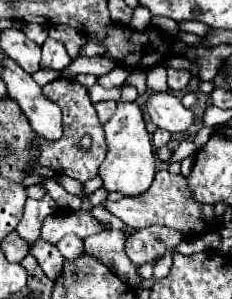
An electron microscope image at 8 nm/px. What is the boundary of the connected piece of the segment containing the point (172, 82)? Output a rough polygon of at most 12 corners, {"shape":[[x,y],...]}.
{"shape":[[167,66],[169,90],[183,90],[189,82],[189,70]]}

